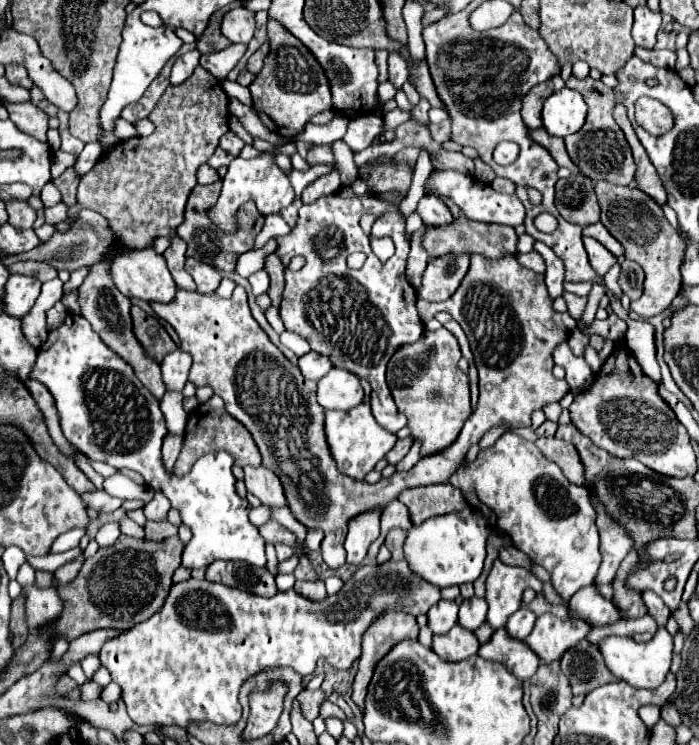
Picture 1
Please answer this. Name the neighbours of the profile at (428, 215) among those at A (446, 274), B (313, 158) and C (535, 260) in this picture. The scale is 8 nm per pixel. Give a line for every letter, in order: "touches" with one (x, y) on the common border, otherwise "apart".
A: apart
B: apart
C: apart

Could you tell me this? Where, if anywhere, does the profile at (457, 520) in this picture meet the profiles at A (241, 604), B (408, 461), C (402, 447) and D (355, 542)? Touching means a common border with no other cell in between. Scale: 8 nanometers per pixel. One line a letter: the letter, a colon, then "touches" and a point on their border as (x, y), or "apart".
A: touches (419, 576)
B: apart
C: apart
D: apart

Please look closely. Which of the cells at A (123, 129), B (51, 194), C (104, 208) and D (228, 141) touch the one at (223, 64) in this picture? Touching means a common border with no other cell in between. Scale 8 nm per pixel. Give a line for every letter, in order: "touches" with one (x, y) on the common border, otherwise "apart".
A: apart
B: apart
C: touches (210, 73)
D: apart

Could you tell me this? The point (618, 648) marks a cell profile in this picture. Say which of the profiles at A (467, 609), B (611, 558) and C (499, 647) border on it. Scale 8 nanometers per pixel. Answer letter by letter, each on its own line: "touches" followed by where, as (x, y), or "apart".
A: apart
B: apart
C: apart

